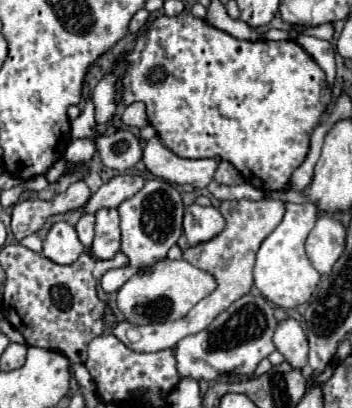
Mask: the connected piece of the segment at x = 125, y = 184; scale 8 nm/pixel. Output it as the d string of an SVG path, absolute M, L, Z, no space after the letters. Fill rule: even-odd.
M139 174L115 176L91 196L85 206L85 214L95 214L99 208L117 208L123 200L137 194L143 188L143 182L145 180Z

